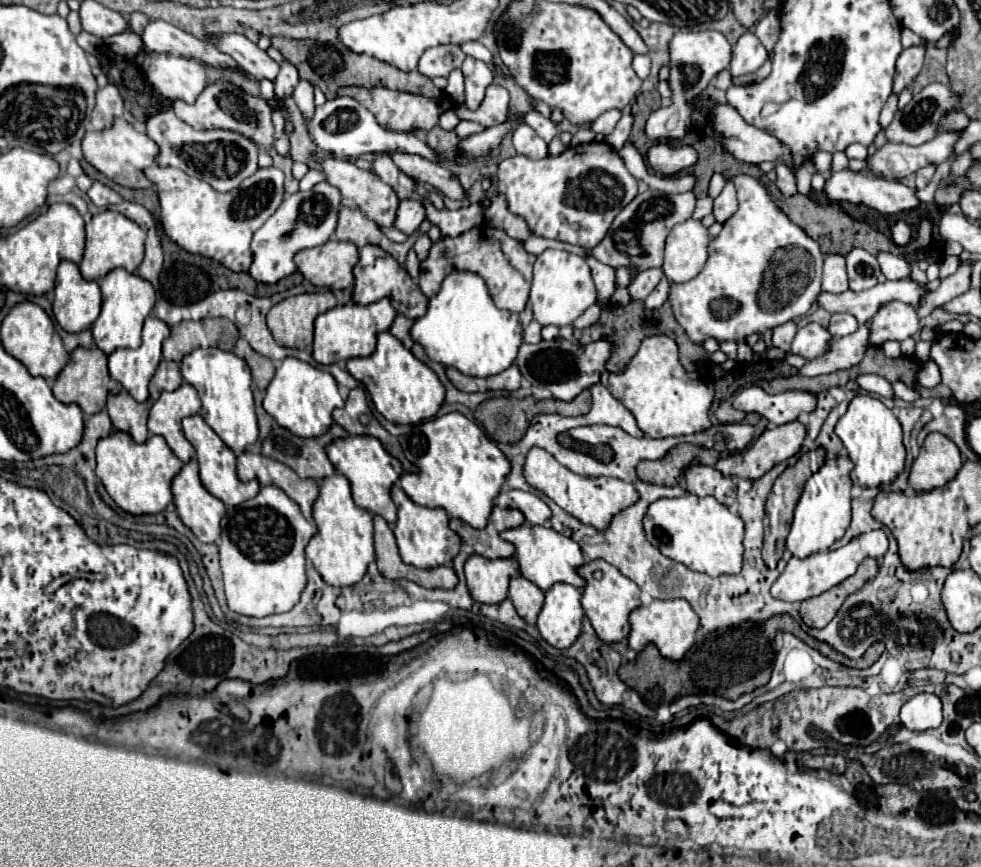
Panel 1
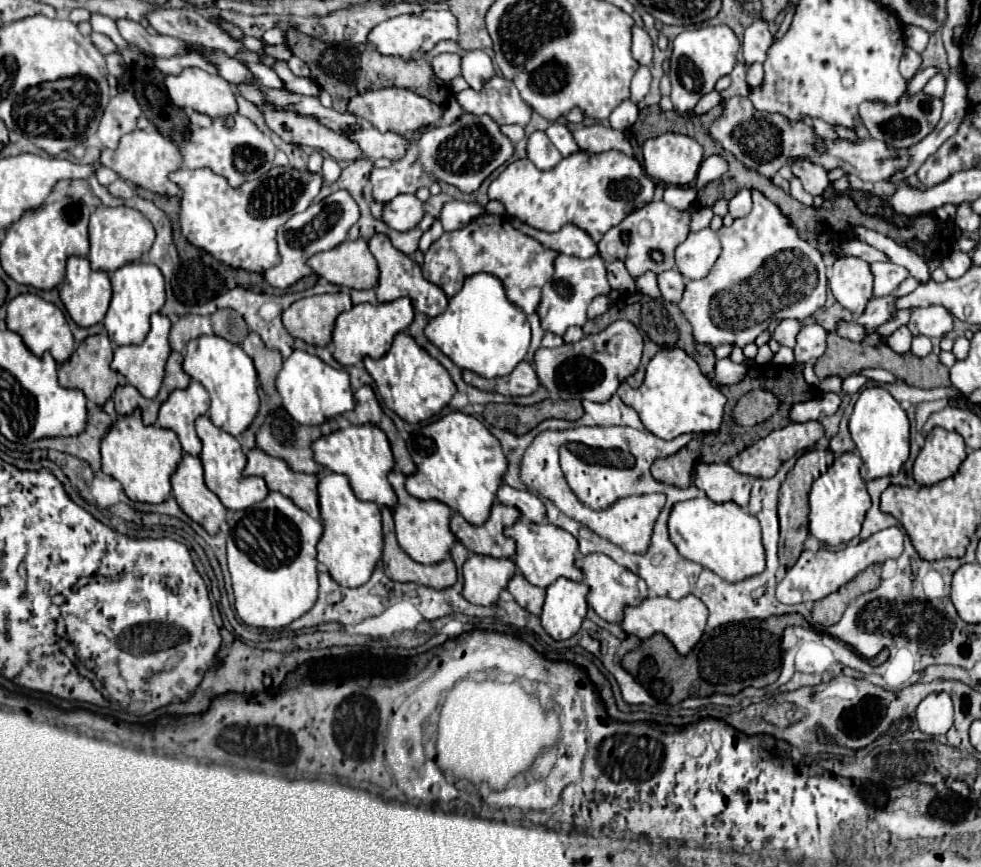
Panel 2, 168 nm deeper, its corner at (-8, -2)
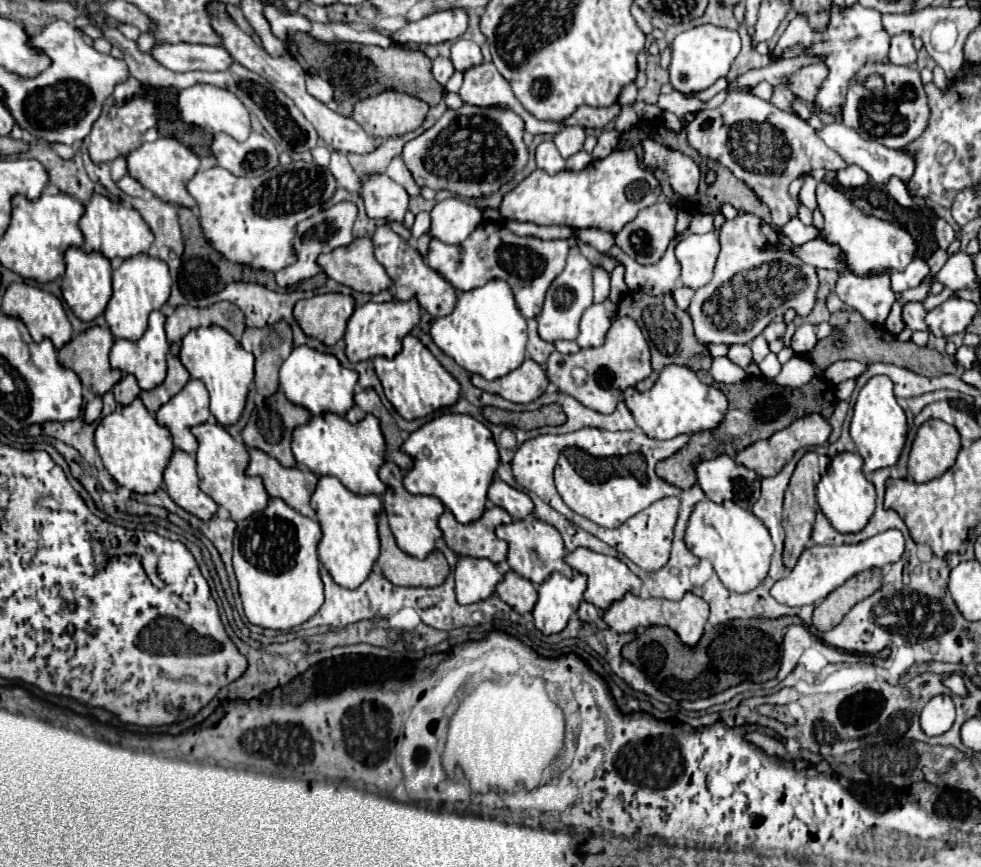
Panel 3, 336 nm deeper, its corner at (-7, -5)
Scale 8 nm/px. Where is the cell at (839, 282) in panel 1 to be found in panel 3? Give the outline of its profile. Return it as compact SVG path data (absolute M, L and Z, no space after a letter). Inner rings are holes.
M844 272L836 282L836 294L846 306L858 310L864 320L878 326L884 324L892 304L896 302L886 272L874 272L870 276Z

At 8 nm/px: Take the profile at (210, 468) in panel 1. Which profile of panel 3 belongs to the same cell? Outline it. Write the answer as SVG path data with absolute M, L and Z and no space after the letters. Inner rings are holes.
M204 422L192 428L192 434L198 440L198 476L200 476L200 488L204 494L208 494L218 506L226 508L232 516L232 520L244 520L252 516L252 512L260 512L260 508L266 508L270 496L264 490L264 484L258 476L246 476L248 466L248 450L242 442L234 440L224 426L216 422Z

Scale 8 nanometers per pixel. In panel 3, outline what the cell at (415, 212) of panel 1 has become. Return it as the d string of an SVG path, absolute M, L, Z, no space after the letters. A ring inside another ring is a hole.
M386 174L366 178L360 196L364 198L364 206L370 218L398 224L404 222L410 200L408 192Z

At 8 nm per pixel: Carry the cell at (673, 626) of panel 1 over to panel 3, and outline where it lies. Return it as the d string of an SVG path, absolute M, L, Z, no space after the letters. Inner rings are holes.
M634 594L624 596L622 600L614 602L606 612L604 612L604 620L606 624L614 630L614 632L634 632L640 626L648 628L648 626L666 626L670 630L674 630L678 634L678 638L682 640L682 644L686 646L696 646L696 642L700 640L702 632L704 632L704 624L708 620L708 604L696 596L696 594L686 594L682 600L672 602L672 600L664 600L664 598L640 598Z

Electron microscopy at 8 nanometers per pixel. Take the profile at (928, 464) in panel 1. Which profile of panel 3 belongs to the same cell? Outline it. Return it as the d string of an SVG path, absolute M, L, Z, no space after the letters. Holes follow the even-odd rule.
M928 420L918 428L916 440L908 458L908 474L914 482L930 482L942 476L960 452L960 434L954 426L942 420Z

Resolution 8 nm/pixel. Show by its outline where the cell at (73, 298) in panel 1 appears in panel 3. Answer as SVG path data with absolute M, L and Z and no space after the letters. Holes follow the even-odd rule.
M68 248L66 252L66 272L62 276L62 296L70 310L82 320L90 322L96 316L104 314L110 298L112 298L112 268L104 256L88 256L80 248Z

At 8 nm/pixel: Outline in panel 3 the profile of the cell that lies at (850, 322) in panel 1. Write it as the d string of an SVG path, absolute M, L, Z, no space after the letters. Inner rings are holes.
M908 302L902 306L902 322L910 330L928 330L928 326L924 324L924 316L926 310L922 308L920 302Z

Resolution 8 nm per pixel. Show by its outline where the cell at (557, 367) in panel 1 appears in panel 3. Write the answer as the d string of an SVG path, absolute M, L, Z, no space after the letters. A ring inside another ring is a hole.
M627 316L616 317L610 330L606 332L606 340L602 346L586 348L576 354L552 352L546 362L546 376L552 384L558 386L560 394L568 394L600 414L610 414L616 408L618 400L622 400L622 392L626 388L634 386L636 382L644 380L650 372L652 372L652 368L650 368L648 342L642 336L638 324ZM574 368L584 368L590 374L590 384L576 386L574 378L572 378Z

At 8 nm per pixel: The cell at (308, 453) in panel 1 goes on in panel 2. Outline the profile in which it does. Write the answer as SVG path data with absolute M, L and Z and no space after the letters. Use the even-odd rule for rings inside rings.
M279 407L279 409L275 409L275 411L271 411L271 413L267 415L265 423L261 425L261 429L259 429L257 435L255 435L255 441L257 441L257 447L259 447L261 451L265 451L265 453L271 455L271 457L283 459L285 463L289 463L289 467L291 467L293 471L319 473L323 467L313 461L311 443L313 443L315 439L319 439L321 435L329 435L329 433L333 433L333 431L337 431L337 429L339 429L339 425L337 425L333 419L325 421L323 425L299 425L297 421L293 421L293 417L291 417L283 407Z

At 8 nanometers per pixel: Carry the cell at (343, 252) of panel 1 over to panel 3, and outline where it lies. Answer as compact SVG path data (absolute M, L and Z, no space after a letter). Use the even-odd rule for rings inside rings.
M358 238L348 246L320 254L318 266L326 272L328 278L358 292L378 294L392 284L384 266L374 258L370 238Z

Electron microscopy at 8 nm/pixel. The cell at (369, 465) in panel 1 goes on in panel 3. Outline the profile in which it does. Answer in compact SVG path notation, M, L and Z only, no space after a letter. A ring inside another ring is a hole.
M324 414L296 428L292 448L298 466L310 468L314 474L336 476L350 492L382 496L386 486L378 478L378 470L384 464L386 444L380 432L380 424L374 416L366 416L358 424L350 424L346 418L336 414Z

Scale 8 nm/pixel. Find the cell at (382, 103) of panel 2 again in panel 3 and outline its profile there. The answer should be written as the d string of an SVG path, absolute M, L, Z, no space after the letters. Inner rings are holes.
M386 90L382 94L376 96L368 96L360 102L356 102L352 118L370 134L376 138L390 138L390 136L402 136L410 130L416 130L422 126L426 114L428 114L428 104L424 104L422 100L396 92L396 90Z

